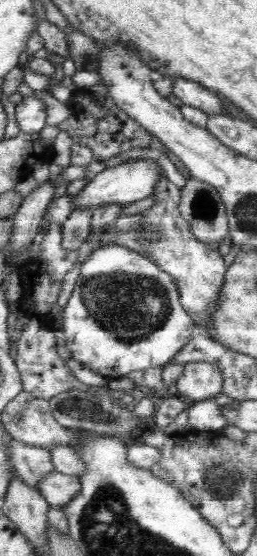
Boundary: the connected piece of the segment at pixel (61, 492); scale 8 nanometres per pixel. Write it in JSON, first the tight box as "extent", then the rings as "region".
{"extent":[36,471,79,506],"region":[[[57,471],[41,477],[36,484],[36,490],[53,506],[63,506],[68,503],[78,493],[79,489],[78,477]]]}

